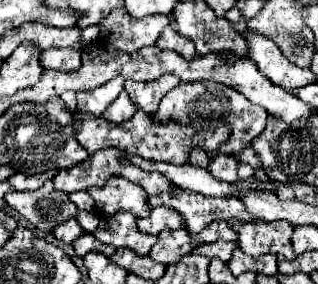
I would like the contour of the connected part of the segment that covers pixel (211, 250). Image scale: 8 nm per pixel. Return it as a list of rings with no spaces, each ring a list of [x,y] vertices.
[[[214,241],[214,243],[202,243],[194,249],[194,253],[198,255],[206,255],[208,259],[216,257],[216,259],[222,259],[222,261],[228,261],[232,257],[232,251],[238,247],[238,243],[232,243],[232,241]]]

